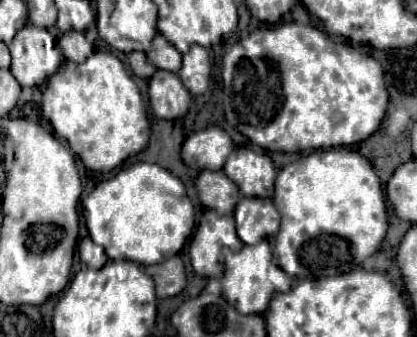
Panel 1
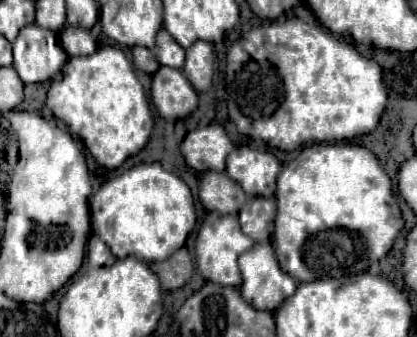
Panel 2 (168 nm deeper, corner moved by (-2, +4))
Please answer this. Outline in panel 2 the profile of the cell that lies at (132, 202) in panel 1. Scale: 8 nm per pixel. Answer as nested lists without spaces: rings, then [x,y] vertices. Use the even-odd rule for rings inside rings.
[[[141,163],[109,179],[91,199],[93,229],[117,259],[135,255],[145,263],[163,261],[185,245],[197,215],[189,187],[159,163]]]

